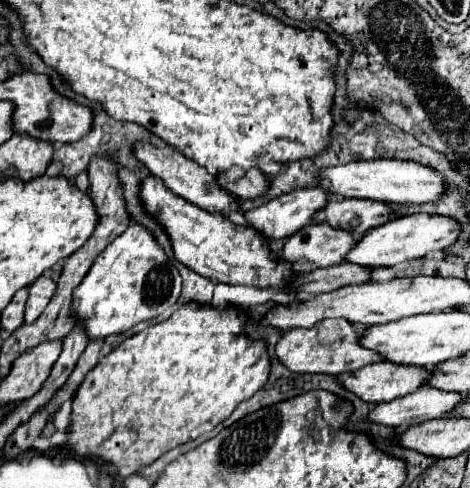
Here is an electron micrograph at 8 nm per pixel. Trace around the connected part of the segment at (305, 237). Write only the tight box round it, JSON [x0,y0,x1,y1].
[279,223,359,273]

